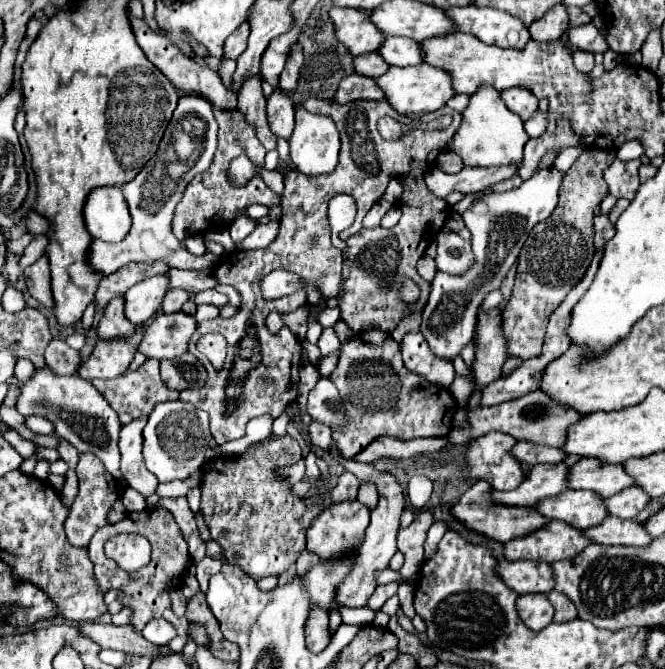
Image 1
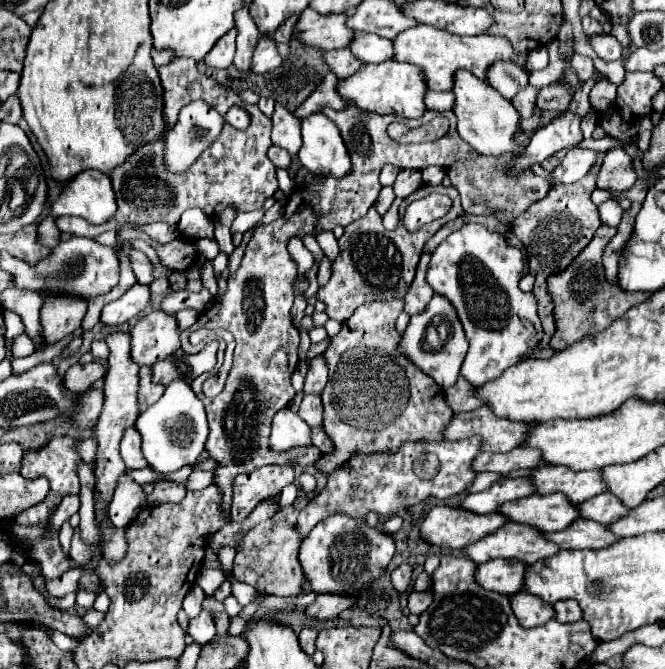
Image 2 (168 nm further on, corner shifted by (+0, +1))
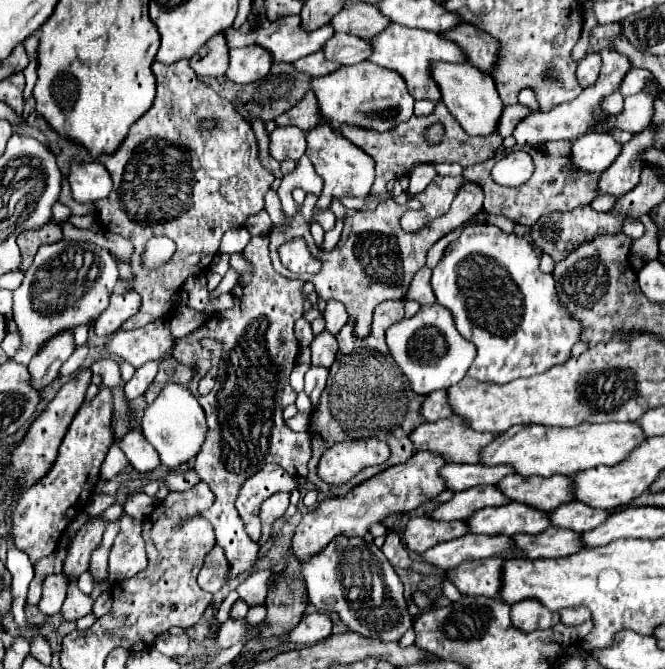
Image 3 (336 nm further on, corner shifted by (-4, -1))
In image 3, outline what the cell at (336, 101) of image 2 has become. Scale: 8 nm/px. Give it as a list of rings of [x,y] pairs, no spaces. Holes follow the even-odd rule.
[[[310,90],[294,108],[276,118],[276,126],[298,126],[300,130],[310,130],[322,120],[316,94]]]

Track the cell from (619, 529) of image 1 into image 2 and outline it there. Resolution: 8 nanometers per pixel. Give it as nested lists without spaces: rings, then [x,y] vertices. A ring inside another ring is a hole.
[[[578,518],[576,522],[572,522],[572,526],[560,532],[552,532],[544,536],[564,550],[584,550],[584,548],[598,550],[618,540],[606,526],[600,526],[598,522],[588,522],[582,518]]]

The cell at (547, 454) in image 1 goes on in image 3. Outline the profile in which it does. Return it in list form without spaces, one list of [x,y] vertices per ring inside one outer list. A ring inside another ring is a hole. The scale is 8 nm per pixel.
[[[446,464],[442,476],[446,486],[460,492],[478,484],[498,484],[504,476],[512,474],[512,466],[486,466],[486,464]]]

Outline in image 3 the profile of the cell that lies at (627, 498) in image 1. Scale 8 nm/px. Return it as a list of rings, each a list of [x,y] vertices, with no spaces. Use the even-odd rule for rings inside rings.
[[[582,502],[564,504],[562,508],[556,508],[550,514],[552,514],[552,526],[572,528],[576,532],[588,532],[588,530],[600,526],[610,516],[608,510],[592,508]]]

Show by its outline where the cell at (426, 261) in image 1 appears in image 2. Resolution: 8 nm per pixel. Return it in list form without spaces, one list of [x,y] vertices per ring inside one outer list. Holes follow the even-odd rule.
[[[424,252],[420,262],[418,262],[418,270],[416,270],[416,276],[414,276],[414,282],[408,286],[408,292],[406,292],[406,306],[404,306],[404,312],[406,314],[420,314],[428,302],[432,300],[434,296],[434,290],[428,286],[426,282],[426,268],[428,268],[428,262],[430,262],[430,254]]]

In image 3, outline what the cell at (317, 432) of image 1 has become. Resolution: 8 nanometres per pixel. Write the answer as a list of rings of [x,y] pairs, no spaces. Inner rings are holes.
[[[310,366],[310,370],[306,372],[306,384],[304,384],[304,392],[308,394],[310,402],[312,402],[312,408],[310,412],[314,412],[320,404],[320,394],[324,392],[324,386],[326,386],[326,378],[328,378],[328,370],[326,368],[316,368],[316,366]]]

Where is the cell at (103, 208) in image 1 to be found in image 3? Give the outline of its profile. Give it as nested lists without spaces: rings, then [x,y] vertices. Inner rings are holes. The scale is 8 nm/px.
[[[100,162],[72,164],[68,182],[72,188],[72,198],[78,204],[96,204],[112,192],[112,178]]]

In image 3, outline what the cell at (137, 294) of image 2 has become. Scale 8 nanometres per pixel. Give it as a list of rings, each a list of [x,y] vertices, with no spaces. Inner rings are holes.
[[[134,290],[112,294],[110,306],[98,316],[94,324],[96,336],[110,336],[112,332],[116,332],[120,324],[124,324],[130,316],[134,316],[140,310],[140,306],[142,306],[142,298]]]

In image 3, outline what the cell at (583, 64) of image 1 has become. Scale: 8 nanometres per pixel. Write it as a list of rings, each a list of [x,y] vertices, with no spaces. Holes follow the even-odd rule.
[[[596,52],[588,54],[580,64],[578,64],[578,82],[582,88],[588,88],[592,86],[596,80],[598,80],[598,74],[600,74],[600,56]]]

